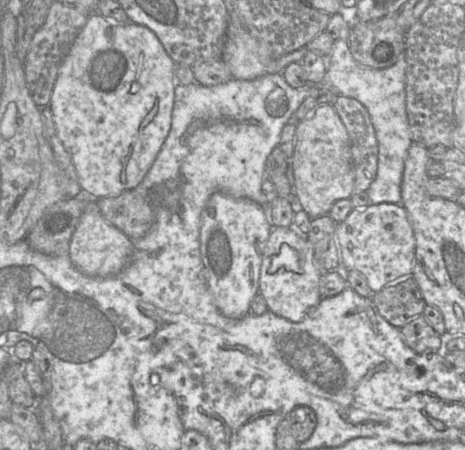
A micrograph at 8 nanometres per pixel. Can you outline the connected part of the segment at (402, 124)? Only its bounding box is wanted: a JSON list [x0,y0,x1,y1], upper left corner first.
[316,27,411,204]

